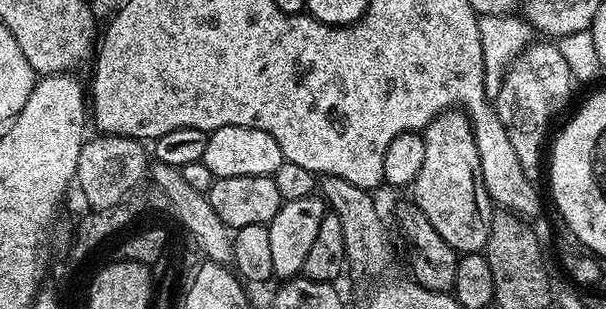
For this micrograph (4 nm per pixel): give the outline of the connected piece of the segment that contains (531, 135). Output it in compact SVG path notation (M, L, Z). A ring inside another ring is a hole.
M533 42L523 52L517 54L505 72L501 90L494 101L498 118L502 118L502 126L506 126L506 134L514 146L514 151L518 153L518 162L522 162L522 170L526 170L526 178L530 178L533 182L539 181L540 155L543 152L545 155L546 152L546 141L549 139L548 127L551 126L552 119L563 110L564 103L571 98L574 85L570 66L566 64L566 59L563 58L557 45L552 42L544 43L548 44Z

